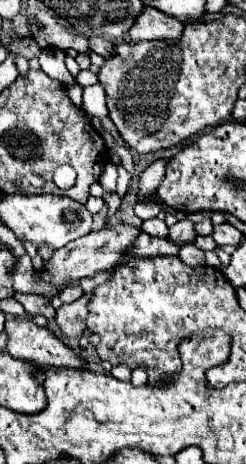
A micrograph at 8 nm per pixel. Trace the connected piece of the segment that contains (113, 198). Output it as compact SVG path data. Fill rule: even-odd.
M104 194L104 200L106 200L106 204L108 204L108 214L106 214L104 222L108 224L110 218L112 218L112 216L118 212L118 208L120 208L120 198L118 198L116 194Z

